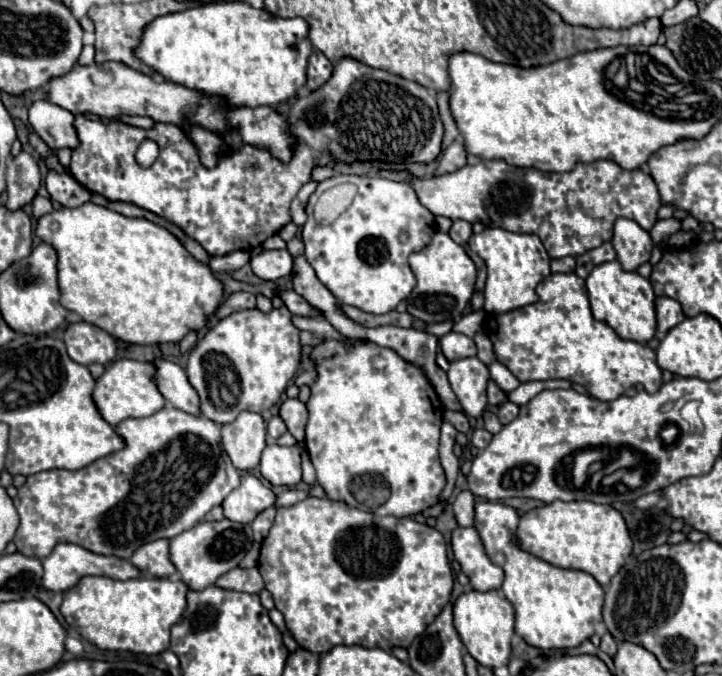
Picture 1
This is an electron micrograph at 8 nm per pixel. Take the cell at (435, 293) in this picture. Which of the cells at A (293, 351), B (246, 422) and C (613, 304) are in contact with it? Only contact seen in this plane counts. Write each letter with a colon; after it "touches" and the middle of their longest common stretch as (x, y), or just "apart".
A: apart
B: apart
C: apart

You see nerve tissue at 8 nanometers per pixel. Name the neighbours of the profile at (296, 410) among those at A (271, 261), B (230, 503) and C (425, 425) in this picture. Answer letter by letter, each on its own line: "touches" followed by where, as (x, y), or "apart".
A: apart
B: apart
C: touches (306, 421)

